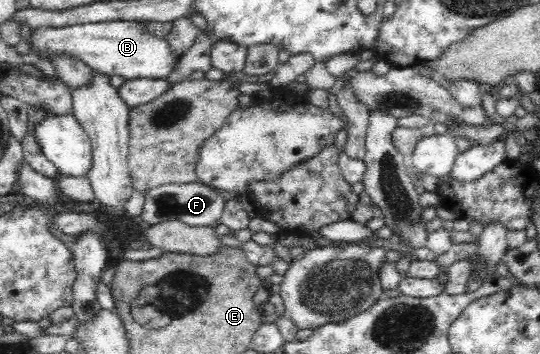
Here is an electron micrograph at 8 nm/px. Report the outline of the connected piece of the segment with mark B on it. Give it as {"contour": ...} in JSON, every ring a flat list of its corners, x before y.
{"contour":[[132,21,74,24,60,28,38,26,30,30,26,42,30,51,50,62,54,57,78,59,88,65,94,73,109,77,118,75,124,80,164,79,174,70,179,60,178,55,174,55,168,49,164,37,158,38,150,33,144,33]]}

